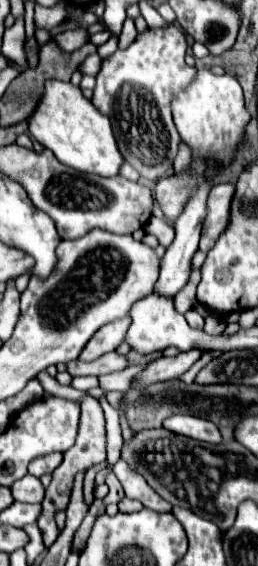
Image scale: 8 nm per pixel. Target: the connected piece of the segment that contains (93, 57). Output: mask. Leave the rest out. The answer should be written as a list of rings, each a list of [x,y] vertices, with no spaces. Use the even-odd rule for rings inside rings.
[[[97,52],[90,54],[80,65],[79,70],[83,75],[96,76],[101,68],[101,57]]]

